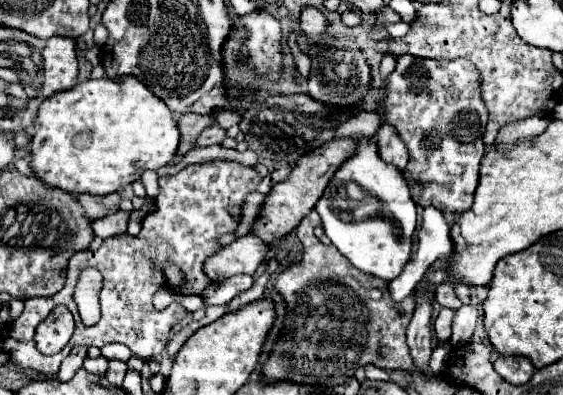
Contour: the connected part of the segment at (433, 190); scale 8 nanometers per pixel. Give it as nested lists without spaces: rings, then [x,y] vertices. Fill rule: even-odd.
[[[410,54],[398,56],[394,72],[388,76],[384,86],[384,122],[394,124],[398,136],[406,144],[410,152],[408,166],[404,168],[404,180],[410,188],[412,200],[420,206],[434,206],[444,216],[452,216],[458,212],[466,212],[474,204],[474,192],[478,186],[478,170],[480,160],[484,156],[484,126],[488,120],[486,106],[480,100],[480,76],[478,70],[468,60],[426,60]],[[448,92],[464,92],[464,102],[458,94]]]

